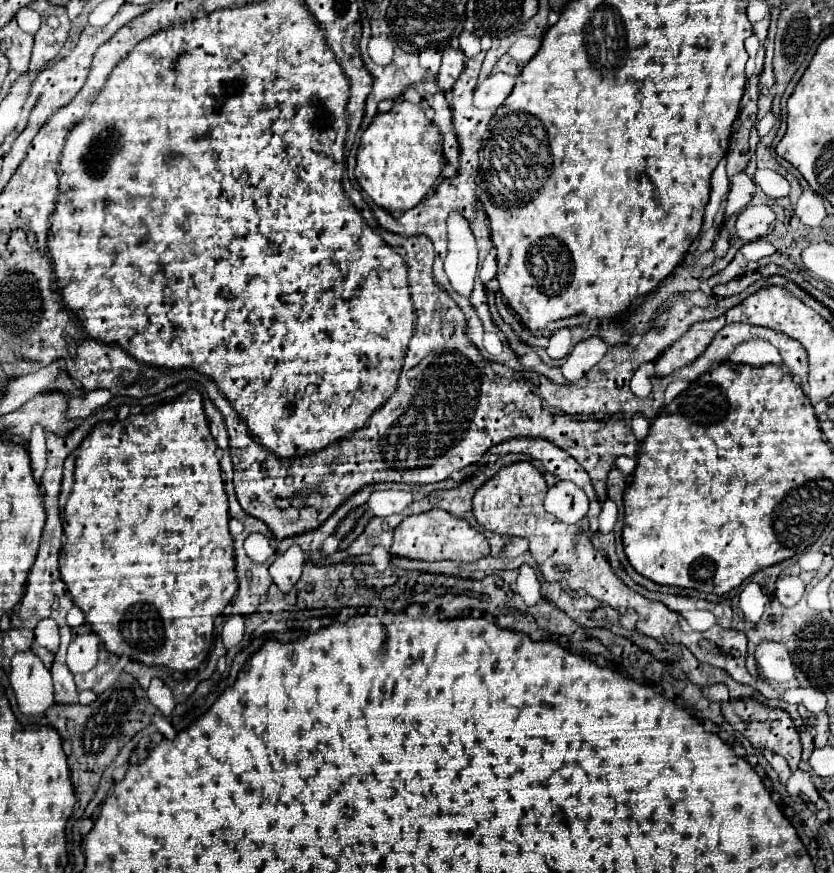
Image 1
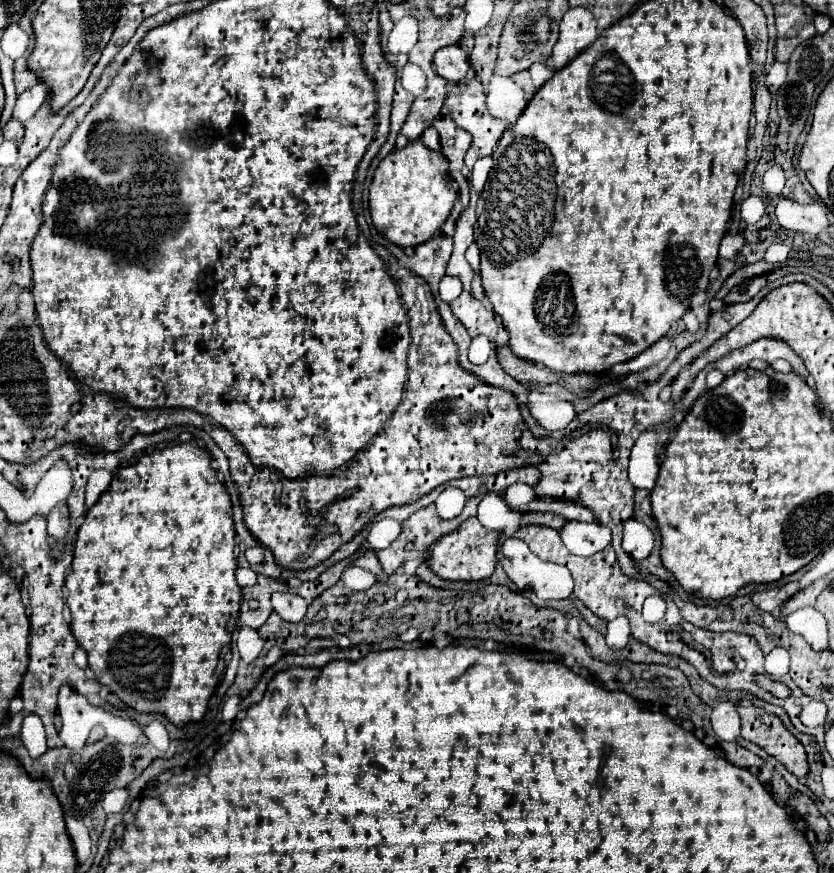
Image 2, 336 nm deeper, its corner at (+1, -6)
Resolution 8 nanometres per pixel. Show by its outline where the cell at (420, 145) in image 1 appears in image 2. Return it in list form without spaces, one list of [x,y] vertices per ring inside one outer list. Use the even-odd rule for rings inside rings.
[[[420,140],[404,150],[392,152],[376,168],[370,184],[370,214],[376,230],[400,248],[416,248],[428,242],[446,222],[454,208],[458,184],[448,174],[448,160],[442,152],[428,150]]]

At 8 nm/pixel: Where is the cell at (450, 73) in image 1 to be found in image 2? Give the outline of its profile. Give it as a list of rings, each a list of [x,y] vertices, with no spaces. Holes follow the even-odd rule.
[[[450,44],[434,54],[434,66],[436,72],[448,82],[460,82],[466,76],[470,62],[468,54],[458,44]]]

